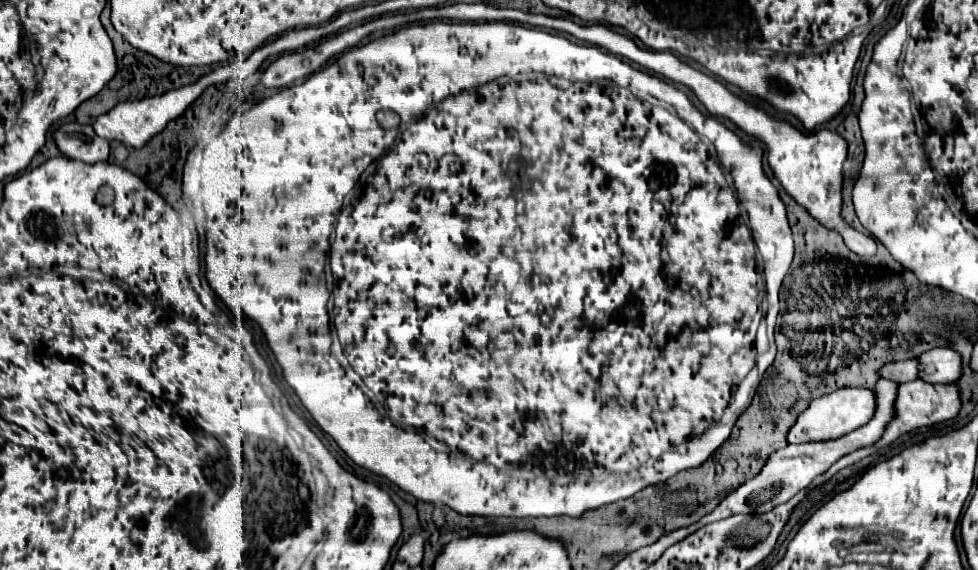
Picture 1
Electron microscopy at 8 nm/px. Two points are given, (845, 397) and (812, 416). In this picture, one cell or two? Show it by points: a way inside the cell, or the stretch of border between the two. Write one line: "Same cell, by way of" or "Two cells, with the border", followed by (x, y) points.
Same cell, by way of (828, 405)

